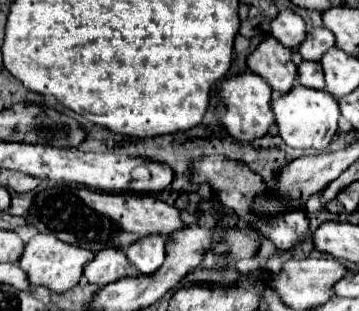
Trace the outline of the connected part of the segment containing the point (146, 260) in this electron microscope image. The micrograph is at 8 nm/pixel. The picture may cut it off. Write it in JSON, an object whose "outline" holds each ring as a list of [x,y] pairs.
{"outline":[[[147,236],[145,240],[131,244],[125,254],[139,274],[153,274],[165,260],[165,240],[163,236]]]}

